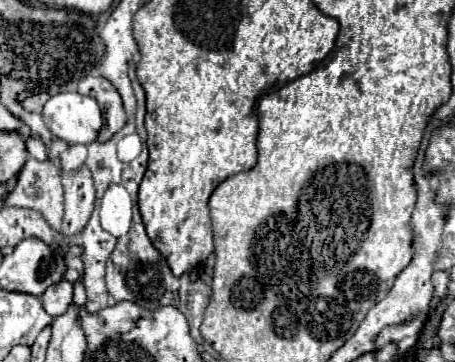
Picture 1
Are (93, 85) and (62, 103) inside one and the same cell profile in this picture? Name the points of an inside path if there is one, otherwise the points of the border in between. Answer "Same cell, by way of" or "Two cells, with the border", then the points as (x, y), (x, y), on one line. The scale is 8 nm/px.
Two cells, with the border (75, 89), (80, 94), (95, 98), (96, 102), (98, 102), (99, 104), (99, 107), (102, 109), (103, 122), (102, 127), (98, 132), (97, 140)

